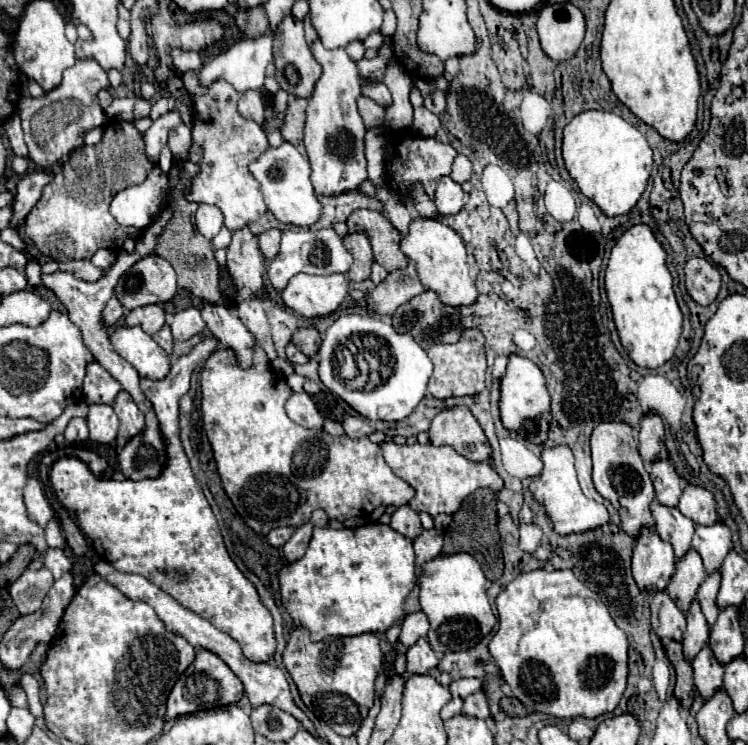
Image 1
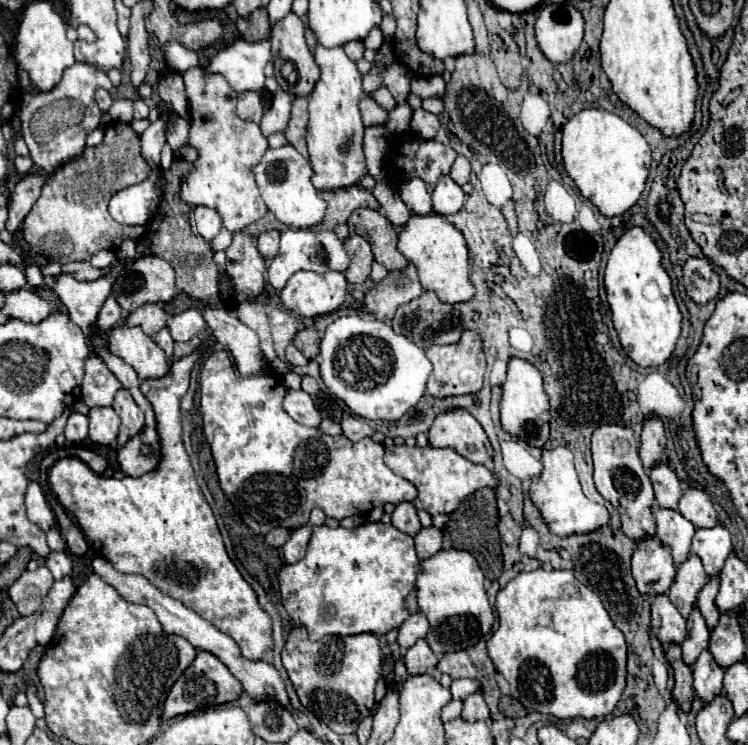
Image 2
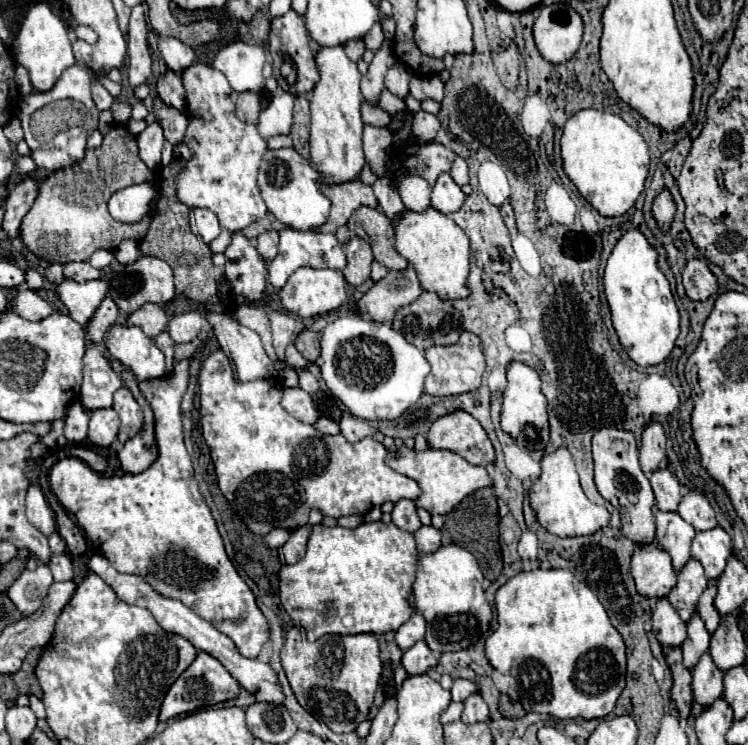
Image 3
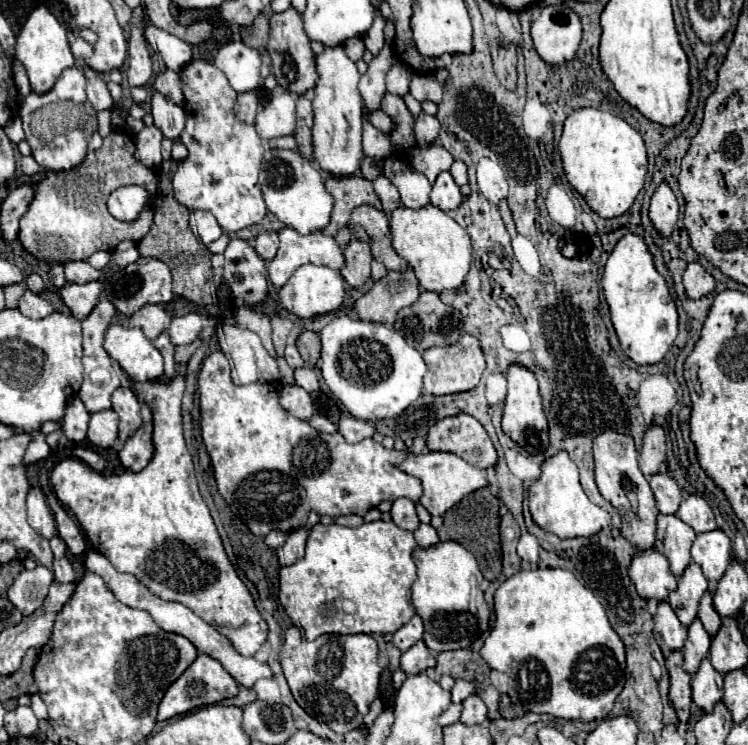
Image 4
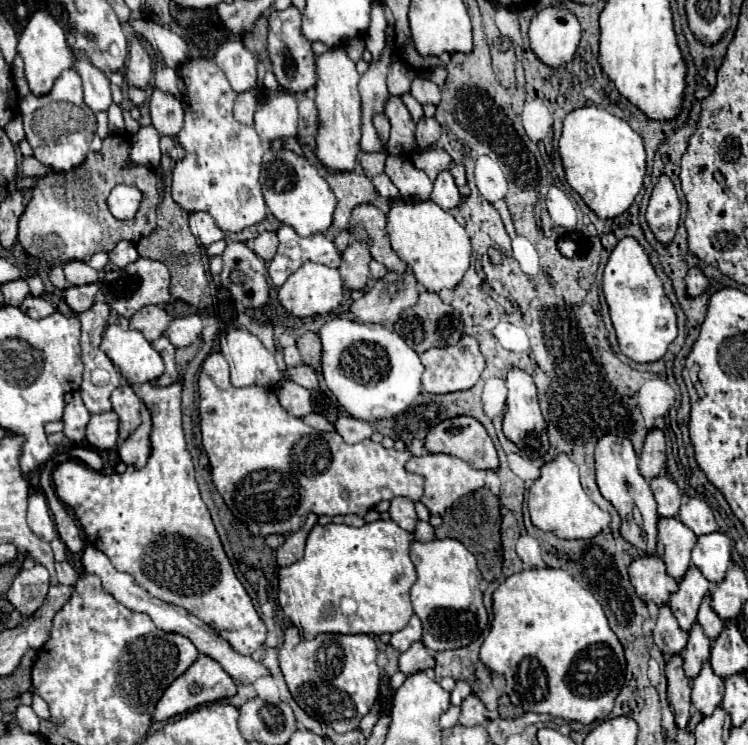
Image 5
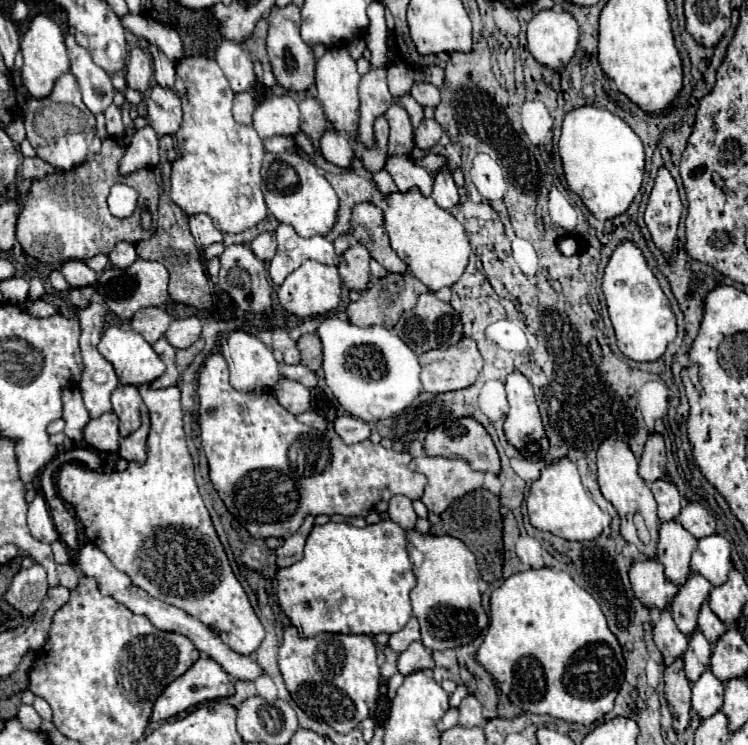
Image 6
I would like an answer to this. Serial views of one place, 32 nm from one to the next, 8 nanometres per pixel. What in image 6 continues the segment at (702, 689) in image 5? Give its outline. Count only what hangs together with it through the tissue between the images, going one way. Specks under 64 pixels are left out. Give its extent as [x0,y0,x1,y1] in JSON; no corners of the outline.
[692,670,724,720]

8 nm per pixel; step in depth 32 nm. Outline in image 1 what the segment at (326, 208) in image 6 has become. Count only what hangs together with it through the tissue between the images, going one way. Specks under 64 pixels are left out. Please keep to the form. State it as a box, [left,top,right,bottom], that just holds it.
[250,142,322,226]

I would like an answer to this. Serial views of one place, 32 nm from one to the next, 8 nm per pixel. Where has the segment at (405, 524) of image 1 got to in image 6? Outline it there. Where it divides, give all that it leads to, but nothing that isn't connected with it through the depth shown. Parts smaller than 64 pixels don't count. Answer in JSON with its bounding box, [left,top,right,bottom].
[388,494,418,530]

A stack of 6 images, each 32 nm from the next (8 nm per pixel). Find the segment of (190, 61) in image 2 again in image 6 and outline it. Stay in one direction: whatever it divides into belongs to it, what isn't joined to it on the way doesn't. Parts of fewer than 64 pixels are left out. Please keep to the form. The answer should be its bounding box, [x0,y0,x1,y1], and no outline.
[122,12,184,62]

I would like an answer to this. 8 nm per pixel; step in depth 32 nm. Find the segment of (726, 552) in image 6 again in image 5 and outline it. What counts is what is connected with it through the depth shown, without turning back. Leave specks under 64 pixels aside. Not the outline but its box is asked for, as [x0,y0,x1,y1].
[692,532,732,584]

